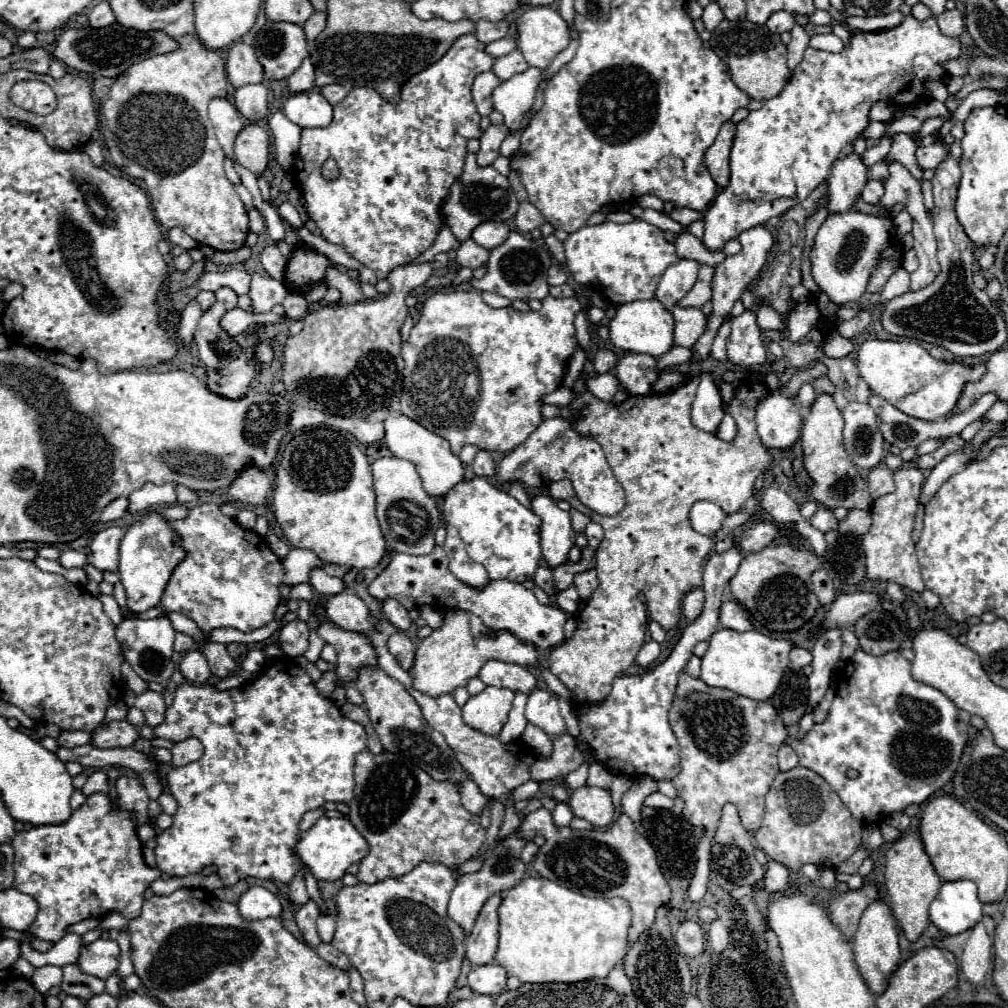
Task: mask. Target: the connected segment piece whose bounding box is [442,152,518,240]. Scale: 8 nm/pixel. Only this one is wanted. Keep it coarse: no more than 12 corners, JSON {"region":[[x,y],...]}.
{"region":[[468,152],[442,216],[458,240],[488,220],[510,220],[506,176]]}

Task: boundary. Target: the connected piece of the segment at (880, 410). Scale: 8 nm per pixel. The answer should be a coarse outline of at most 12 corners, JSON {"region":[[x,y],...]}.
{"region":[[984,394],[964,414],[936,422],[906,416],[880,396],[868,404],[888,444],[918,448],[960,434],[996,404]]}

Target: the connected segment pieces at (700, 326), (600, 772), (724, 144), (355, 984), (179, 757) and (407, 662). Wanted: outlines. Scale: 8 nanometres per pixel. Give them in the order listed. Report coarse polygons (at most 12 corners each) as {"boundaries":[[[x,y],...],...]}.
{"boundaries":[[[700,308],[672,310],[674,344],[694,346],[706,328]],[[602,764],[590,768],[588,784],[608,790],[612,772]],[[724,122],[716,142],[706,150],[714,182],[730,182],[730,150],[736,124]],[[356,968],[346,970],[350,978],[352,1000],[366,1006],[364,980]],[[186,738],[172,748],[172,764],[186,766],[202,756],[198,738]],[[404,632],[388,640],[390,654],[412,668],[416,646]]]}

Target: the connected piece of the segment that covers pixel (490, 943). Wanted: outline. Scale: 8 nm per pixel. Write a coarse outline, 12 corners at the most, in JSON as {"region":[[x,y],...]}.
{"region":[[494,894],[480,910],[466,956],[474,966],[490,964],[498,950]]}

